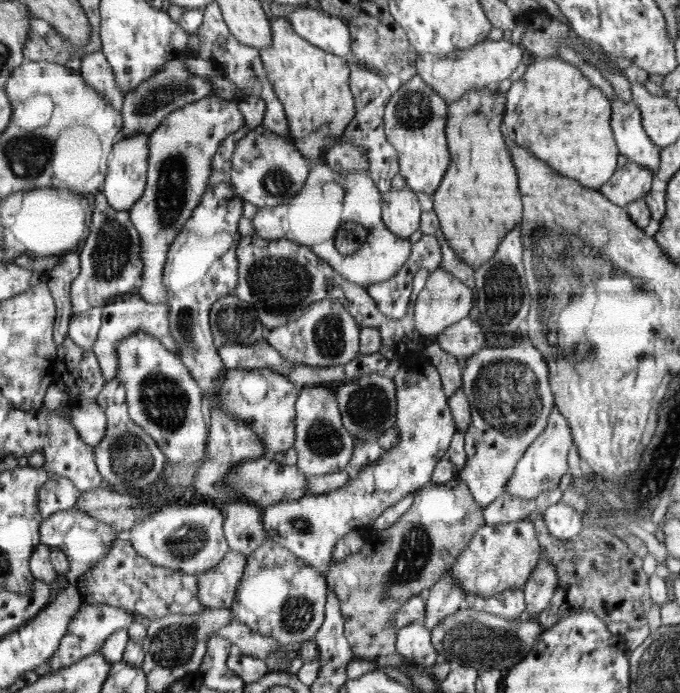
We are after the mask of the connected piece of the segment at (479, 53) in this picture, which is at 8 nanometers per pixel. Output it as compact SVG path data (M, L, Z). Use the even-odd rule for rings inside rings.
M483 40L474 46L438 56L419 53L417 58L417 74L422 80L438 92L446 101L460 100L472 88L486 88L497 86L518 68L524 58L524 48L520 44L513 44L510 40Z

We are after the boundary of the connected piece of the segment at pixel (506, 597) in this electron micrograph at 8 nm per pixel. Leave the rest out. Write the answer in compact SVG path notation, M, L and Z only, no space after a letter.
M510 588L509 591L500 592L492 597L465 594L465 598L468 608L478 612L494 613L494 616L506 619L518 619L519 616L526 616L526 608L529 607L525 588Z

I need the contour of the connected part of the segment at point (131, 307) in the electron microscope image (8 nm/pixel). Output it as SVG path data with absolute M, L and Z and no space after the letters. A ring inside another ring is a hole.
M137 293L131 297L114 298L113 301L102 307L101 327L92 349L100 361L101 370L107 380L116 377L118 374L119 357L117 345L136 330L144 330L149 336L157 337L166 349L178 354L179 346L177 346L173 336L170 335L168 305L148 304Z

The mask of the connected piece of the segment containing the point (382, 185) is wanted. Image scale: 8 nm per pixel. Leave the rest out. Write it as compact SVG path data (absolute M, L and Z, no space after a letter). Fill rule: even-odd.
M360 68L354 70L353 74L350 75L350 88L353 88L353 93L356 97L357 114L354 115L353 122L345 128L343 140L366 150L366 156L370 158L371 165L368 170L369 175L373 177L374 183L384 194L392 189L390 182L400 170L398 154L394 146L388 142L384 128L384 110L386 110L386 104L388 104L392 93L386 86L386 81L384 81L384 76L381 72L370 72Z

